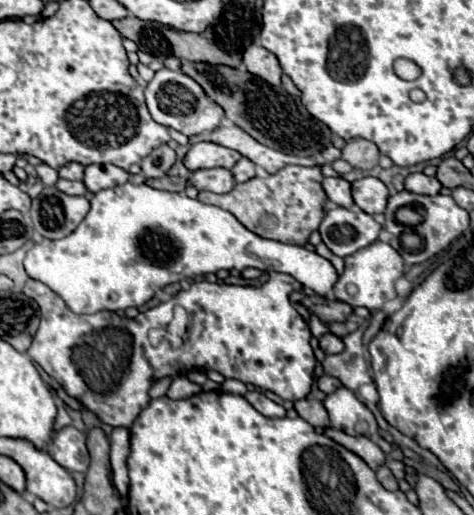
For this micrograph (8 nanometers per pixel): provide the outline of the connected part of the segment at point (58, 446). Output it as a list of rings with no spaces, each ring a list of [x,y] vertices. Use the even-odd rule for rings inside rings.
[[[65,426],[55,434],[49,454],[69,472],[87,472],[89,468],[85,434],[81,434],[75,426]]]

